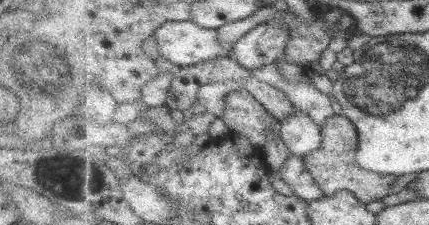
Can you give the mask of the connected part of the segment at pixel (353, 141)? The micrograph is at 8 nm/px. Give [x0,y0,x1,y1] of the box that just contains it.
[304,115,397,203]

